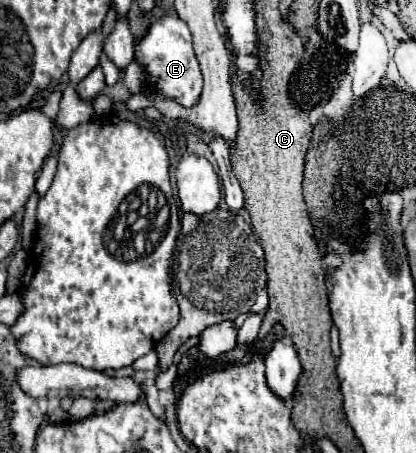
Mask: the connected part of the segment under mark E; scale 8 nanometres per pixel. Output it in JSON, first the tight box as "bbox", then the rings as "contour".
{"bbox":[135,16,203,108],"contour":[[[163,16],[153,22],[149,34],[135,46],[135,60],[147,70],[147,86],[163,92],[167,98],[175,98],[185,108],[197,104],[203,76],[193,54],[191,32],[183,20],[177,16]]]}

